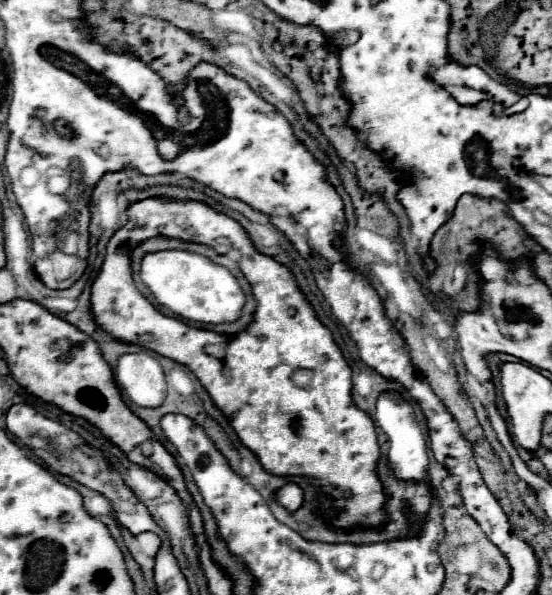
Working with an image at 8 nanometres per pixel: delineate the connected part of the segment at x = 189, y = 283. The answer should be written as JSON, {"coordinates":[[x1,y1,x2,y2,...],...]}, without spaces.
{"coordinates":[[171,250,147,254,141,264,141,280,149,286,161,306,167,306,173,314,185,320,201,324,233,322,241,316,241,308,245,302,243,290,229,270,211,264,207,258,191,252]]}

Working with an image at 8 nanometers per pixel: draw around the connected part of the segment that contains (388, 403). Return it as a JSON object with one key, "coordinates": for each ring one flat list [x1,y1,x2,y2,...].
{"coordinates":[[381,394,377,400,377,412,375,412,375,420,381,420,379,426,381,430,389,436,389,452,387,452,387,460,389,460,389,468,393,472,395,480,413,480,417,484,427,482,427,446,425,446,425,436,419,430,413,410,407,402,393,398,393,394]]}

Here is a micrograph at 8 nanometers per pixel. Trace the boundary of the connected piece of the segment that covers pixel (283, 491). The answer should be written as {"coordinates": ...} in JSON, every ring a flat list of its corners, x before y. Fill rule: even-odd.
{"coordinates":[[287,482,285,486,279,488,279,492,277,492,277,502,279,502,285,510,289,510,289,512,297,512,297,510,303,506,303,502,305,502,305,492,303,492,303,488,301,488,299,484]]}

